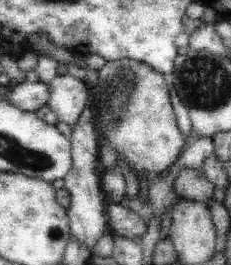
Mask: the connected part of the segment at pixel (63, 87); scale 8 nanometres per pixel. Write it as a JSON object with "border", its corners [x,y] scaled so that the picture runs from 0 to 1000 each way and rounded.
{"border":[[[251,283],[216,302],[216,351],[203,404],[307,479],[338,457],[346,430],[385,396],[385,336],[368,302],[312,283]]]}

